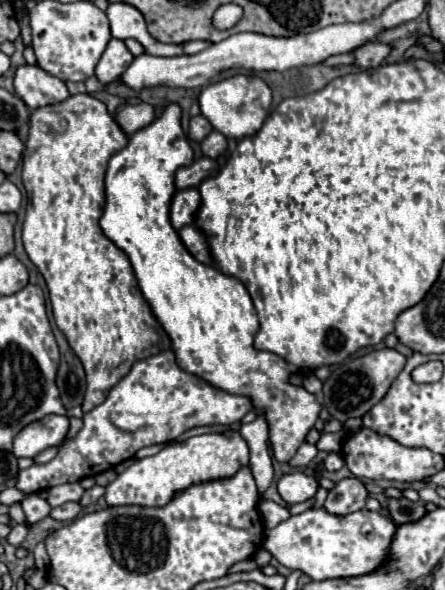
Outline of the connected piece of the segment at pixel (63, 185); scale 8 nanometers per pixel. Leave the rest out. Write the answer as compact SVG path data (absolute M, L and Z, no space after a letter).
M73 95L73 97L67 97L63 103L55 103L55 105L47 105L47 107L41 107L41 109L35 109L33 115L31 115L31 129L29 129L29 139L25 143L25 151L23 151L23 169L21 169L21 177L23 177L23 185L27 189L28 205L26 208L25 219L22 227L22 241L29 259L37 265L37 269L41 271L41 275L45 277L45 283L49 287L49 299L51 299L51 307L53 307L53 317L55 317L55 323L57 327L65 333L71 349L77 353L77 357L81 359L83 367L85 367L85 373L87 373L87 391L85 391L85 399L83 399L83 413L91 411L93 407L97 407L101 401L105 401L107 393L111 391L111 387L129 373L129 369L133 367L133 363L137 361L137 355L155 355L163 349L169 349L171 347L171 341L167 337L167 333L163 331L163 327L159 325L159 321L155 319L155 315L151 313L151 307L147 305L145 297L141 295L141 289L137 285L137 279L135 279L135 273L133 273L133 267L129 261L129 257L113 243L105 237L105 233L101 231L99 227L99 217L103 213L103 207L105 207L105 169L107 169L107 163L111 159L113 153L117 153L119 149L123 149L127 145L127 135L123 133L123 129L119 127L119 123L115 121L115 117L107 111L105 103L101 103L99 99L91 97L91 95Z

